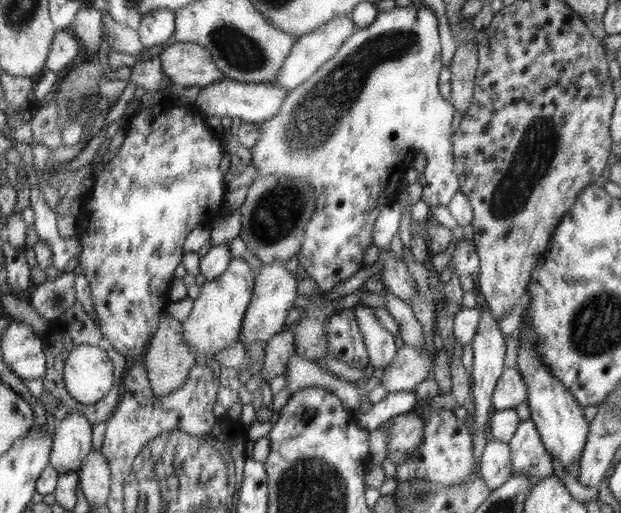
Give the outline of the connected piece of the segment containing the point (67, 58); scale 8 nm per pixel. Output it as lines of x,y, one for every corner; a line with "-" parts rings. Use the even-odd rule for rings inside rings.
69,28
57,30
45,68
61,76
62,68
75,64
80,54
80,41

